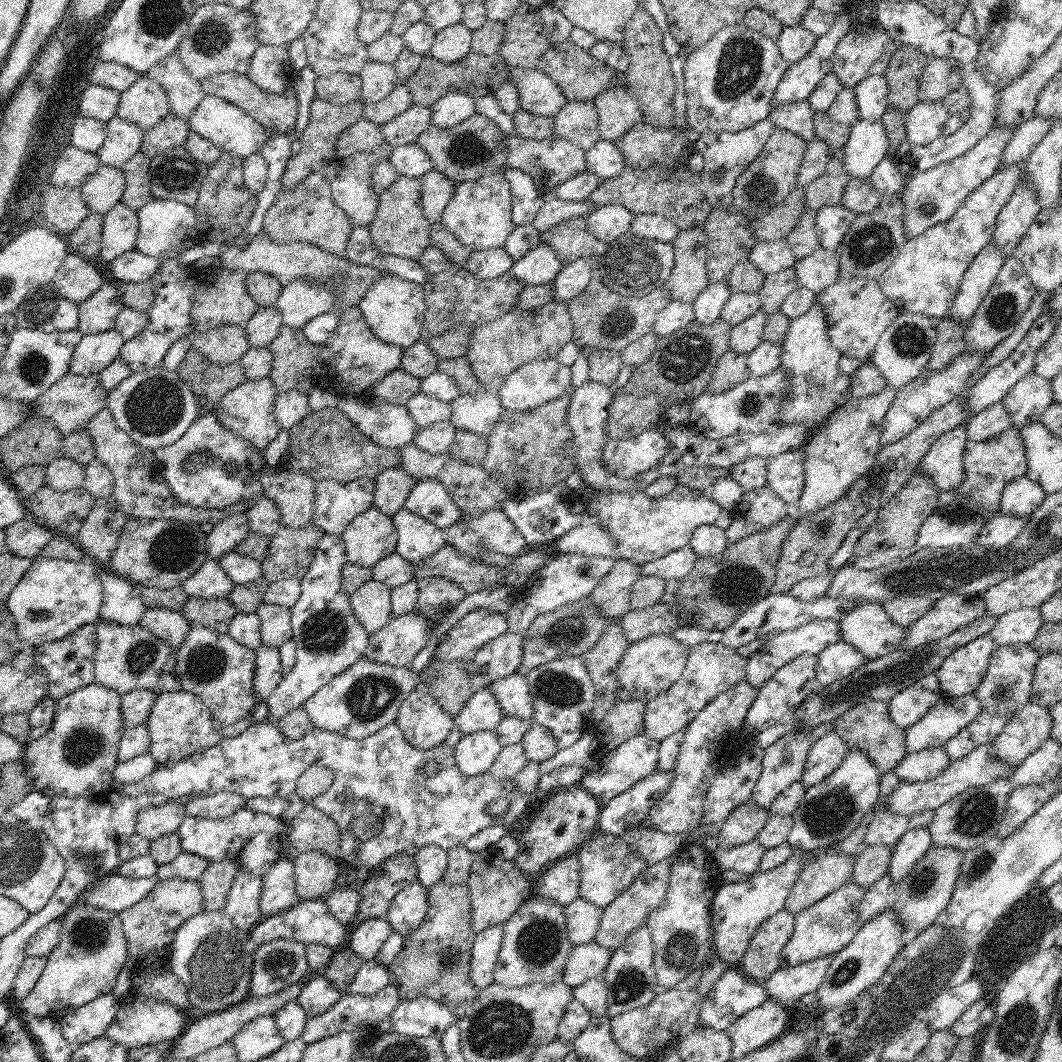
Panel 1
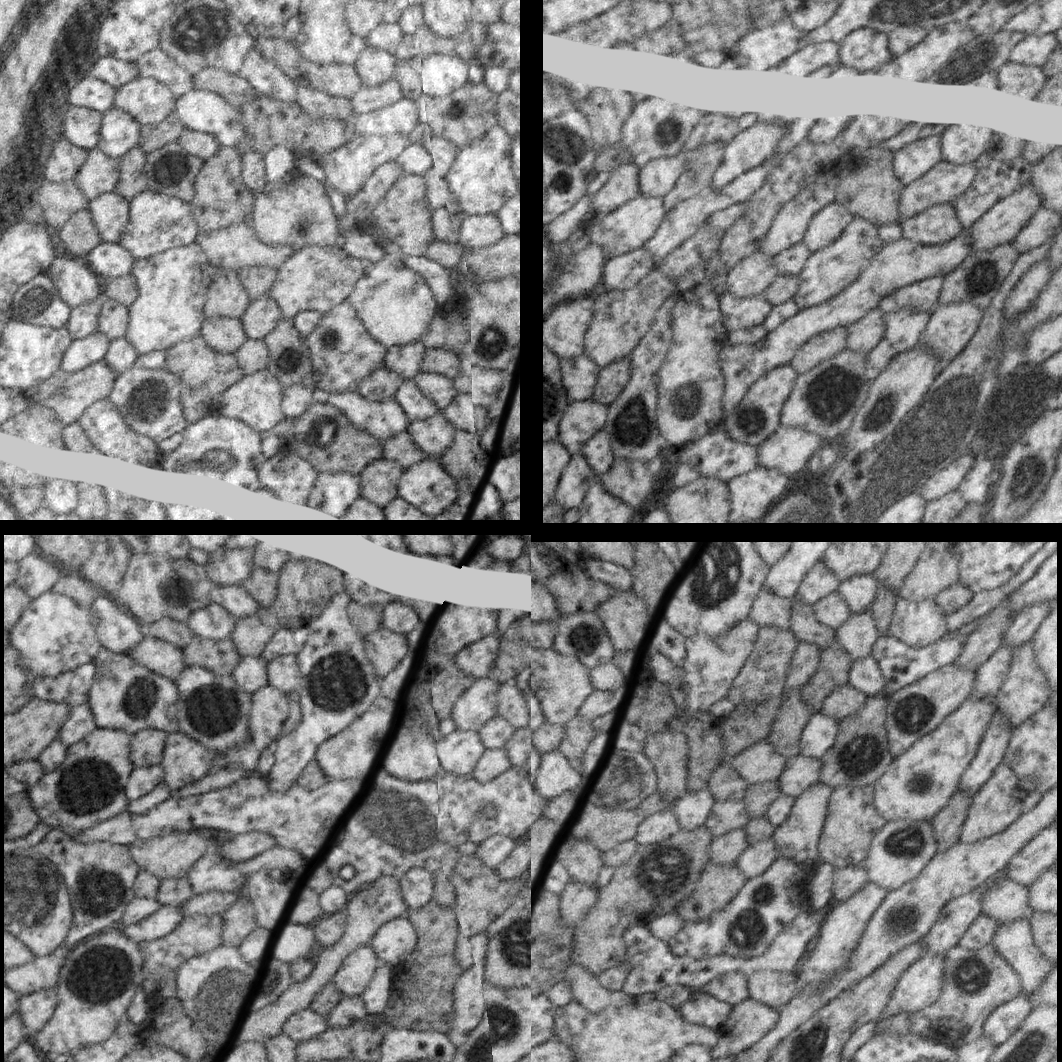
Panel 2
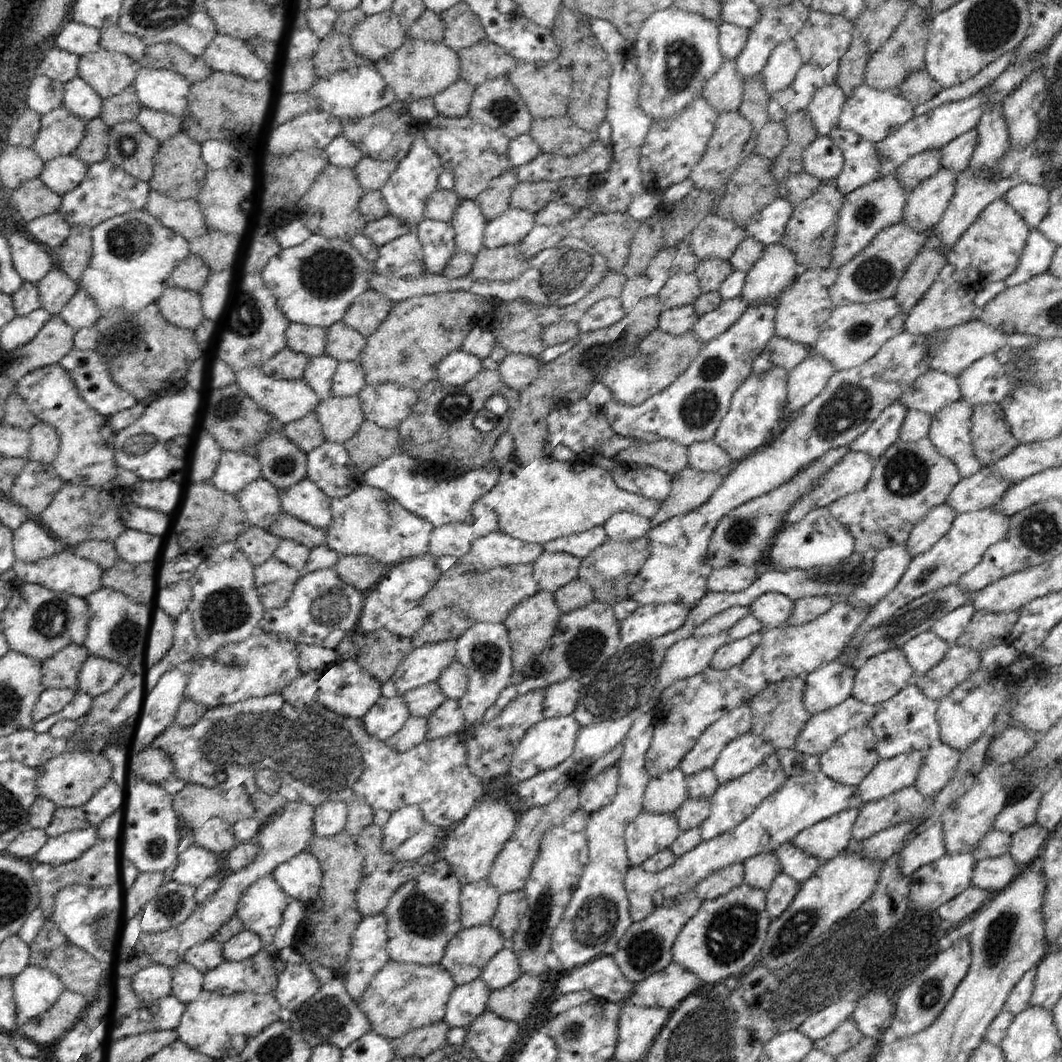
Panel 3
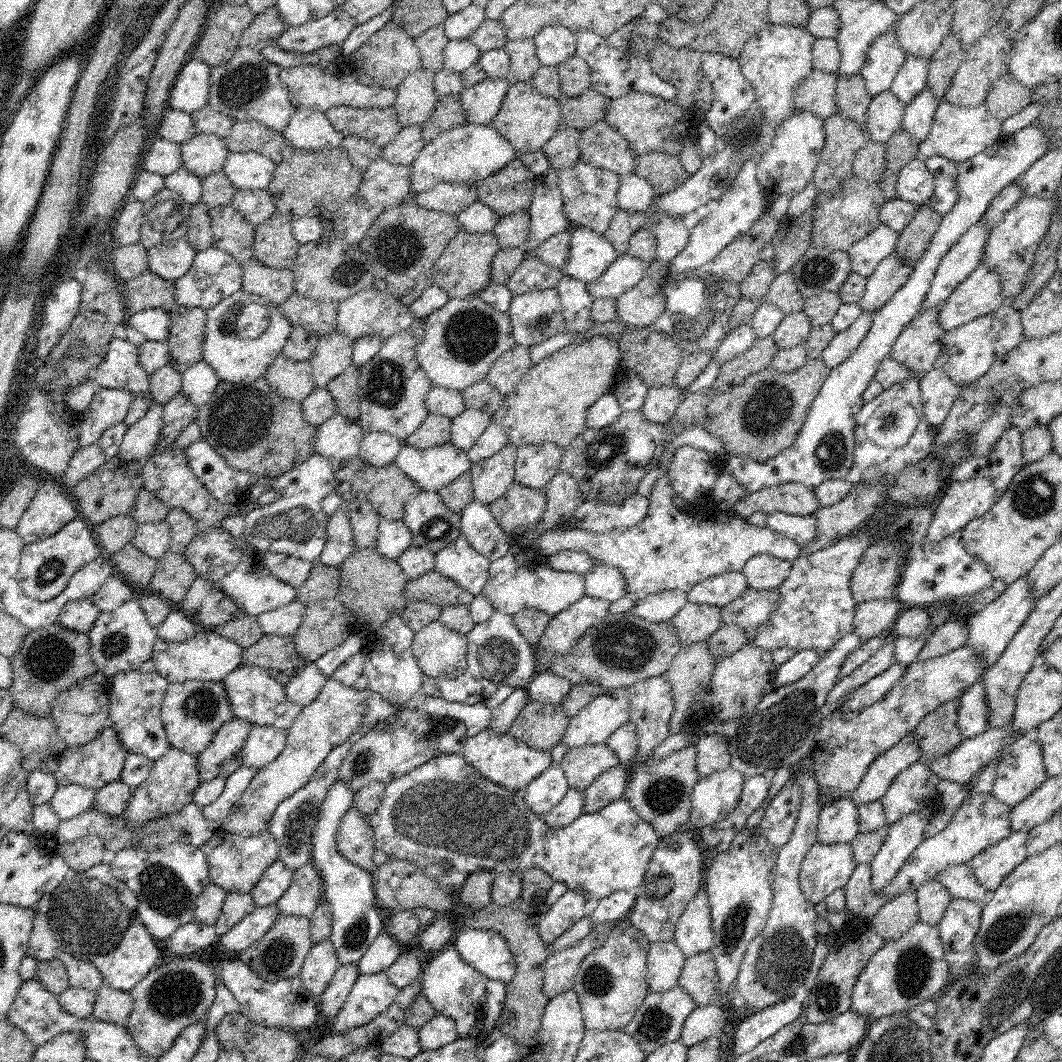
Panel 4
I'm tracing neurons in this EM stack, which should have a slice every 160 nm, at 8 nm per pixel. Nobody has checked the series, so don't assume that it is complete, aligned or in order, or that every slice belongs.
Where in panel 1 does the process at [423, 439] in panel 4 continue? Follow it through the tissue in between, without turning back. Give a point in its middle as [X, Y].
[397, 388]

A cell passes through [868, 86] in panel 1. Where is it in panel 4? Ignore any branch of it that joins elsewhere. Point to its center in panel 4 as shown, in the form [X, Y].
[912, 79]

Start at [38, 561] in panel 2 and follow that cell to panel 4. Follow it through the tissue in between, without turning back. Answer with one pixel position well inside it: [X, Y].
[116, 592]

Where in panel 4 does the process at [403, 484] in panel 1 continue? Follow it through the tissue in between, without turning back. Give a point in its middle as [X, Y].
[432, 524]

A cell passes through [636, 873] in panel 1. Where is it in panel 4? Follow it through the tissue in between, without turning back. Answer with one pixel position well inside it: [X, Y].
[694, 935]

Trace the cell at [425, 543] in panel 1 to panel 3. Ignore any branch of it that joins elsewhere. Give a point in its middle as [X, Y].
[307, 503]

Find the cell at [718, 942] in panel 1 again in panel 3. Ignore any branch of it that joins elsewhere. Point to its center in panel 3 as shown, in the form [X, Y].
[804, 800]

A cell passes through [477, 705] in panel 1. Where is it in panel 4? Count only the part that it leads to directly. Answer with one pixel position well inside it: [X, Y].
[593, 726]

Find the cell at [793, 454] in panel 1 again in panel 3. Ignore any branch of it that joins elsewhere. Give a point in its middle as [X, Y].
[704, 456]

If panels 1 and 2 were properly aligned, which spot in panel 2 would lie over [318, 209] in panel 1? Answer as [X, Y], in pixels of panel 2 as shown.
[315, 205]

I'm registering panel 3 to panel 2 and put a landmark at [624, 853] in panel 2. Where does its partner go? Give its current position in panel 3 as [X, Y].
[564, 337]

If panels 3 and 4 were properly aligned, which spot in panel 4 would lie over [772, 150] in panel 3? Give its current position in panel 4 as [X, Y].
[870, 183]

